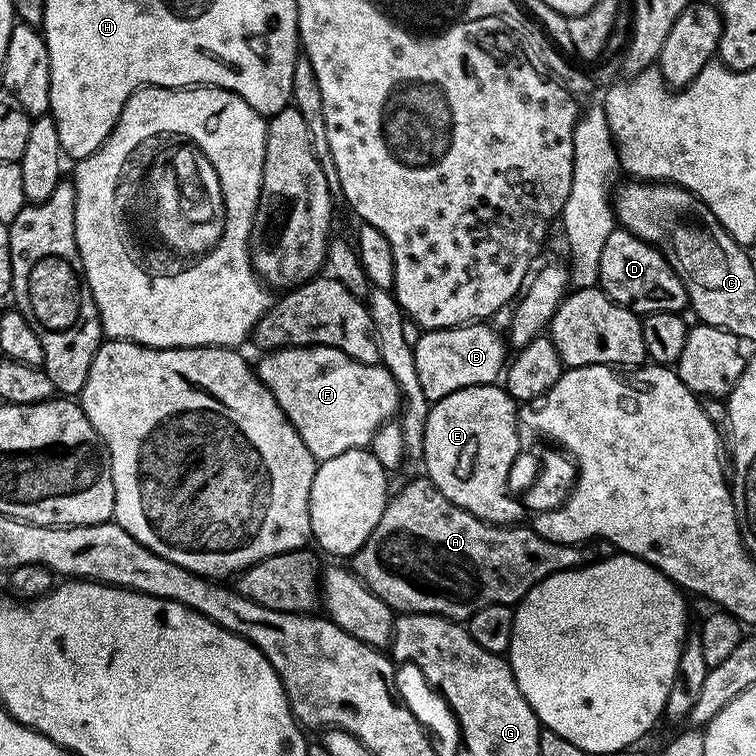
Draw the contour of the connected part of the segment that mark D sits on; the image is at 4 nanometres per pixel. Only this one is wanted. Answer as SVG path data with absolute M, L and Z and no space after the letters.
M619 226L610 234L610 238L606 238L606 246L602 246L598 284L617 304L648 304L648 312L683 313L689 307L686 286L678 278L668 259L654 245Z

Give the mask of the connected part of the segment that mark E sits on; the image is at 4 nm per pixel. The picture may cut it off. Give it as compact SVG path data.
M499 383L466 386L446 394L429 407L422 462L426 478L454 502L480 520L497 526L516 526L526 516L519 499L508 493L508 479L520 452L518 404Z

